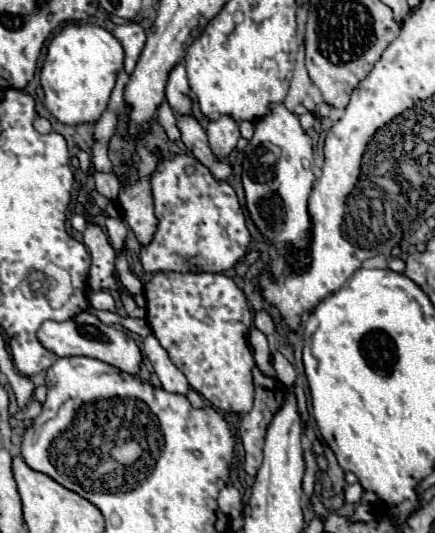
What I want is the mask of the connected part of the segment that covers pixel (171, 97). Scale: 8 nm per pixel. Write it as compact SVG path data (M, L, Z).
M179 63L169 71L167 77L167 87L165 87L165 97L169 101L169 105L173 107L175 113L187 115L191 113L191 89L187 83L187 75L185 75L185 67Z

